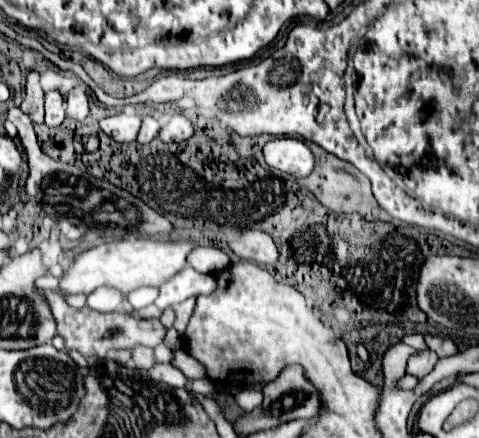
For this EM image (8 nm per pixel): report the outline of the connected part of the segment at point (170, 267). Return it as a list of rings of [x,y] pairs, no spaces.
[[[123,238],[107,244],[99,244],[91,250],[85,250],[75,256],[73,264],[59,278],[59,292],[63,296],[85,294],[89,296],[93,290],[101,286],[117,288],[121,294],[129,294],[139,286],[161,286],[169,278],[173,278],[179,270],[187,266],[187,254],[195,248],[191,240],[175,240],[175,242],[159,242],[159,240],[143,240],[143,238]]]

